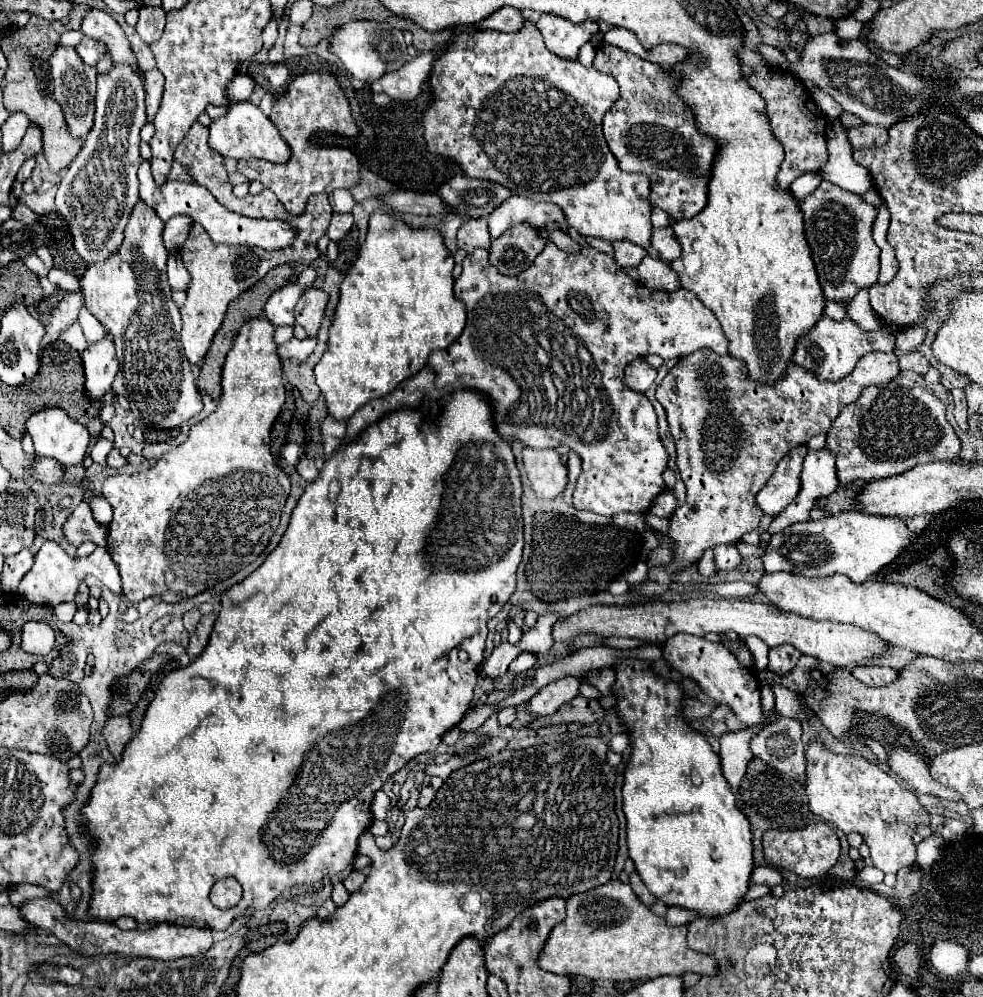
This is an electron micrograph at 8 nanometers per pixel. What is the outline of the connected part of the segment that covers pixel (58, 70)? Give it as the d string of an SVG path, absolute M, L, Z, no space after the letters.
M59 47L51 55L49 65L51 65L51 75L53 75L53 85L55 85L55 101L61 105L61 109L65 113L67 131L75 139L85 139L89 129L93 127L97 71L95 71L95 67L87 67L73 47Z

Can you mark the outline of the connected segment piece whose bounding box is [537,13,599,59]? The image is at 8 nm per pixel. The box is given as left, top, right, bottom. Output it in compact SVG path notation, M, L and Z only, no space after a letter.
M543 13L537 21L539 31L543 33L545 45L551 53L557 53L561 57L575 59L581 45L589 41L589 37L599 29L597 23L569 23L569 19Z

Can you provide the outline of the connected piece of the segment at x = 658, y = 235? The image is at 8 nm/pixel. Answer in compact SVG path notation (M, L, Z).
M663 227L663 229L653 229L651 235L651 249L657 251L657 255L669 263L673 259L677 259L681 255L681 247L675 239L675 233L671 227Z

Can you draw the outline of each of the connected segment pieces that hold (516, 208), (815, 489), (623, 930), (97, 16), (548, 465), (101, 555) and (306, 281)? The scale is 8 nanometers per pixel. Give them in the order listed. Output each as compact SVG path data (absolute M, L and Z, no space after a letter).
M511 195L507 201L503 201L491 215L489 215L489 233L491 239L499 239L505 229L509 229L515 223L527 221L537 229L543 229L549 221L557 221L563 231L567 231L565 217L557 205L551 203L537 203L521 195Z
M827 447L811 451L803 461L801 493L781 515L777 515L773 519L769 533L777 533L799 521L807 521L815 499L833 493L837 489L837 485L839 485L839 479L837 479L833 451Z
M611 879L609 883L567 899L567 917L549 933L539 965L557 975L583 975L589 979L655 979L661 975L681 977L687 971L715 975L717 963L687 947L687 927L669 927L665 917L653 913L633 893L629 883Z
M91 9L81 23L81 31L87 37L101 41L107 47L107 51L111 53L113 65L131 65L131 67L137 65L137 59L129 47L127 35L107 11Z
M523 449L523 467L537 497L553 499L567 485L567 467L559 461L555 449Z
M45 541L41 545L41 549L35 555L35 563L31 567L31 571L21 579L17 593L23 595L27 601L35 603L35 605L45 605L45 607L55 607L59 603L65 601L73 601L75 593L77 593L77 585L81 579L85 579L85 575L92 575L99 579L103 585L121 595L121 577L119 577L119 569L115 565L115 561L111 559L111 555L107 553L105 547L97 546L89 557L69 557L63 547L57 541Z
M307 267L297 281L281 287L279 291L275 291L267 305L265 305L265 317L269 321L273 321L273 325L293 325L295 323L295 305L301 299L301 295L313 287L317 279L317 273L313 267Z

